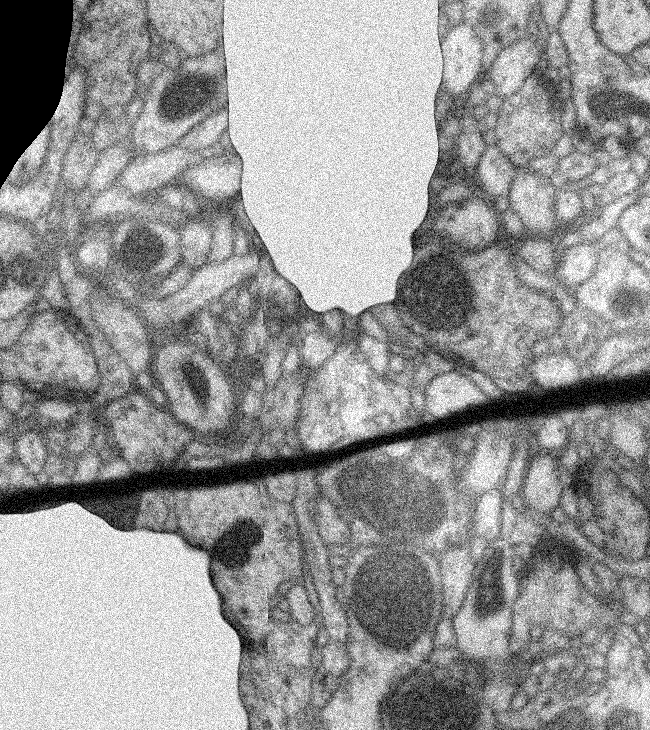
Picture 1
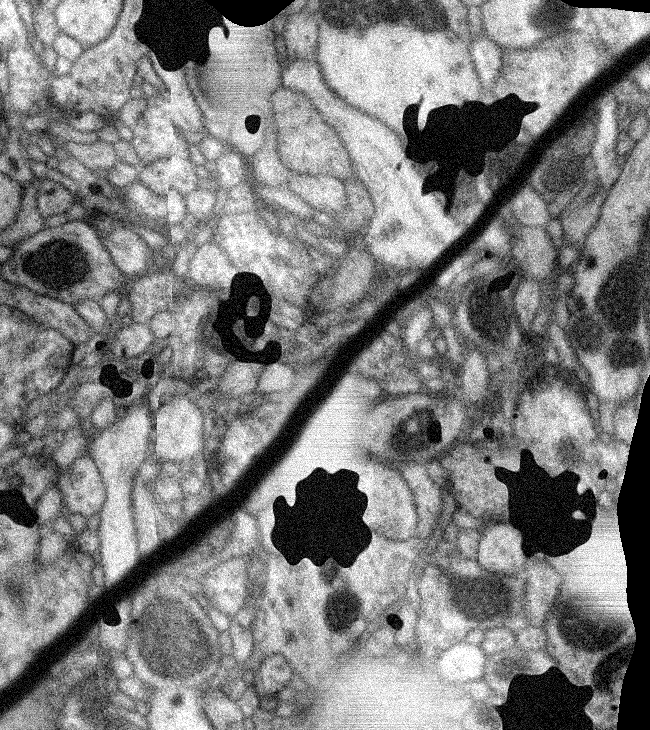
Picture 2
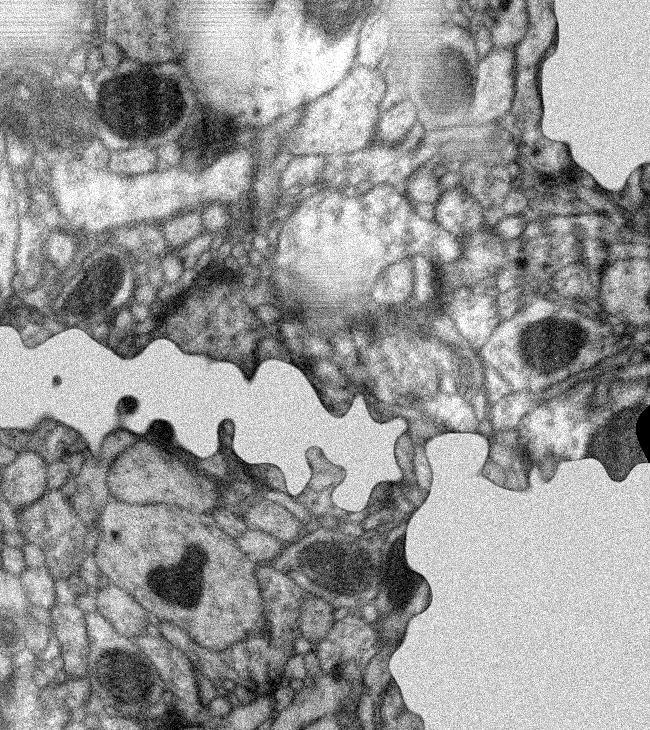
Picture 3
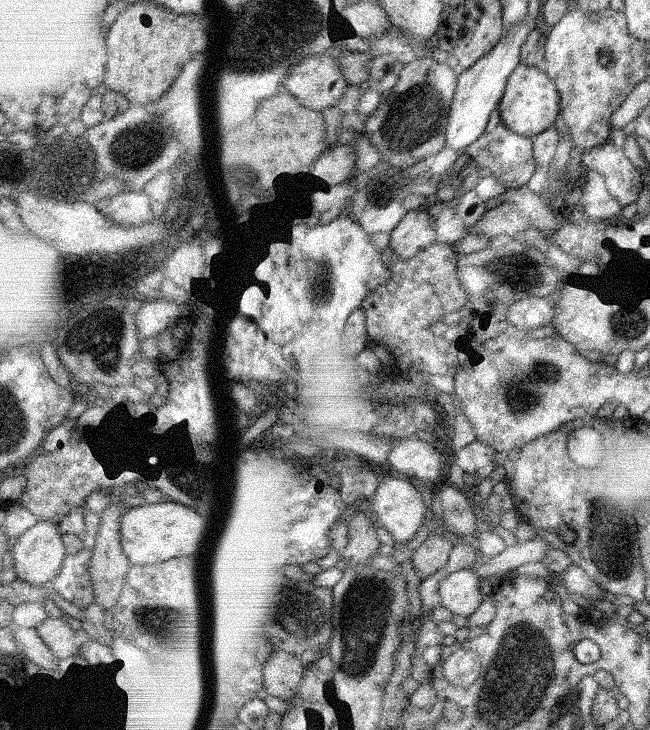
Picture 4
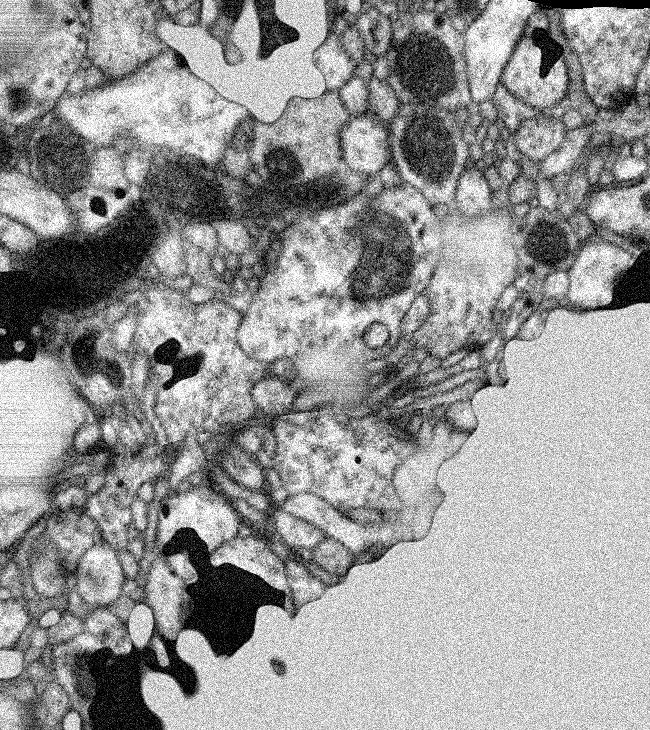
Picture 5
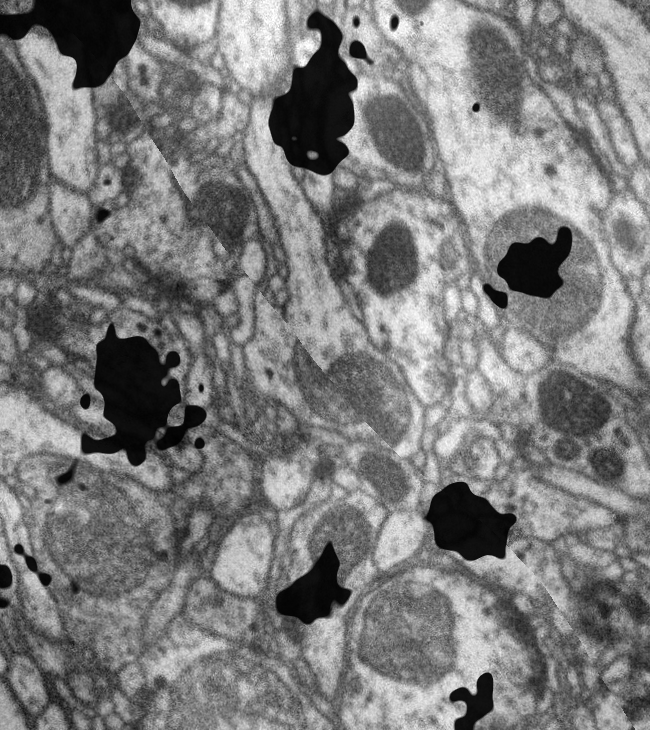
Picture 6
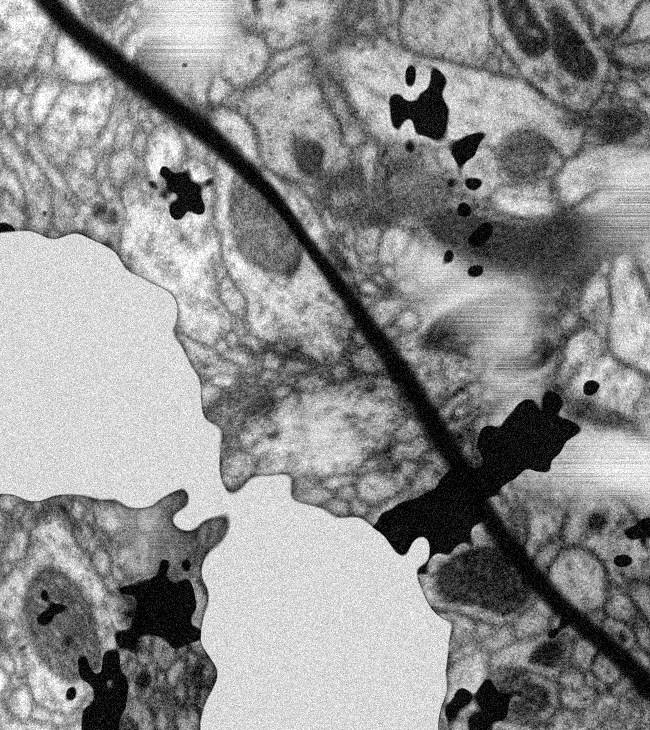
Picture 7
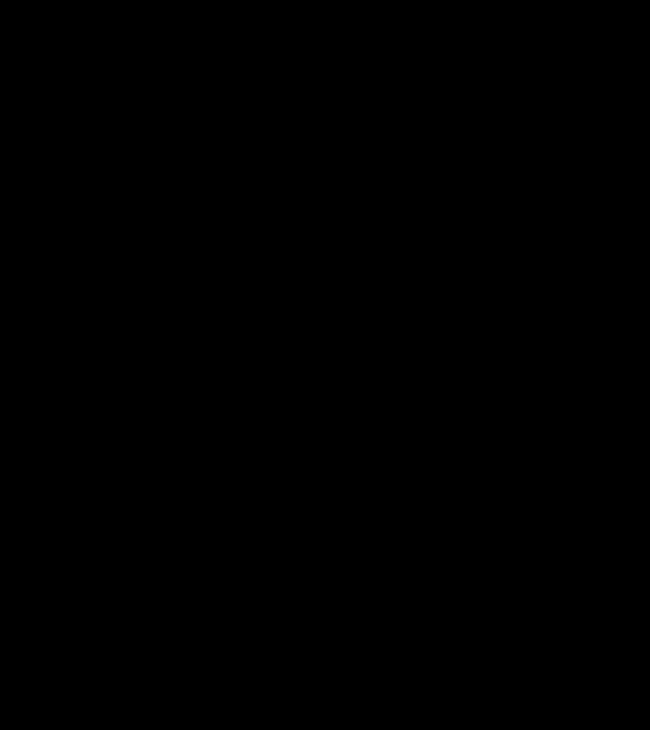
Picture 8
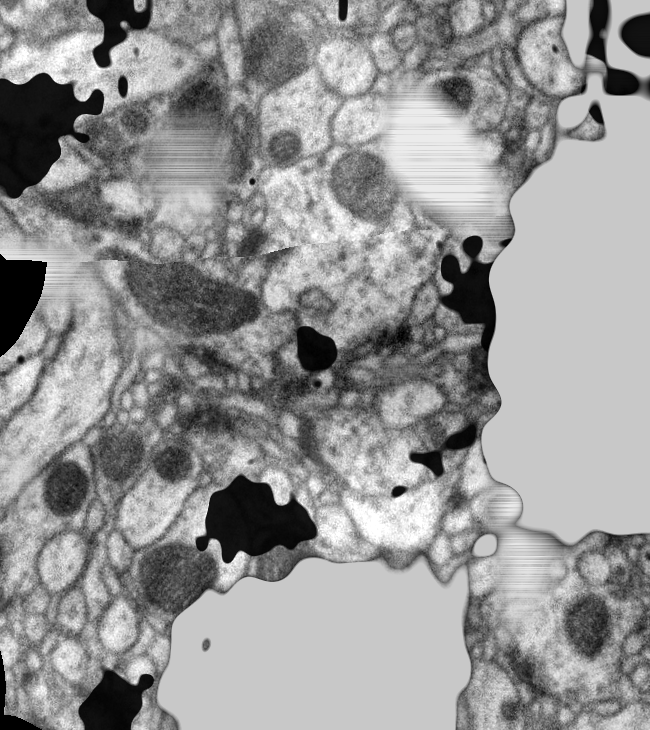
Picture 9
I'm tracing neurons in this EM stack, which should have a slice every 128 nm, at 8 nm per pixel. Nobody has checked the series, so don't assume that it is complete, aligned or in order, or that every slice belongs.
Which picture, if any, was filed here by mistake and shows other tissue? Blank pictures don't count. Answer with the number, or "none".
6

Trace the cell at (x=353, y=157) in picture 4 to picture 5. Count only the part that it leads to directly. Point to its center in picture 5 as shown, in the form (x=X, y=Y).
(x=368, y=144)

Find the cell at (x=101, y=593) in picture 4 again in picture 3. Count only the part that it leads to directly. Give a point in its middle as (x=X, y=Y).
(x=94, y=483)

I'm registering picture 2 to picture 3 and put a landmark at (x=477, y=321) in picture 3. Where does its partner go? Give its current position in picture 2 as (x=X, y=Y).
(x=137, y=259)

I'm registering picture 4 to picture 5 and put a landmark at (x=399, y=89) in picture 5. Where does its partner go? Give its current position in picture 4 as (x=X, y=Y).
(x=377, y=133)

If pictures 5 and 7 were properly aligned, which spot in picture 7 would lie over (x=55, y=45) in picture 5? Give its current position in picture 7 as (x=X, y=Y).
(x=523, y=36)

